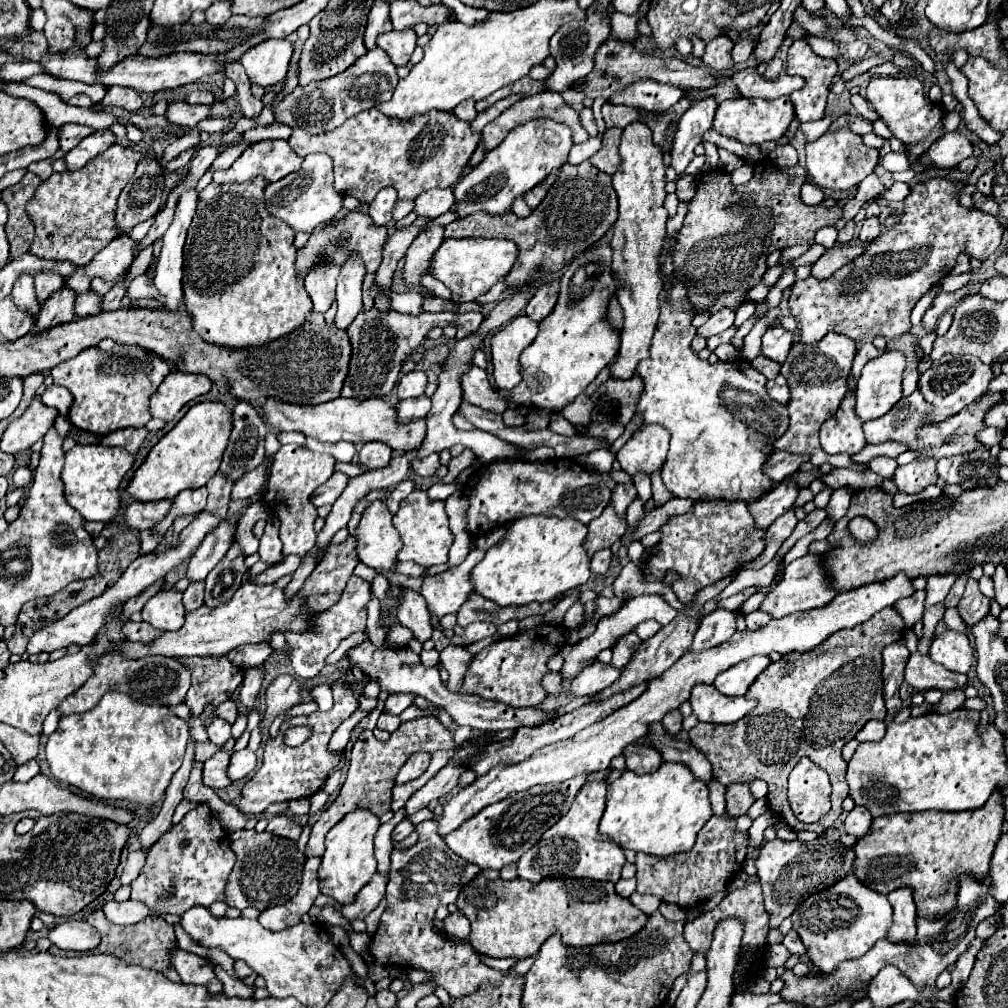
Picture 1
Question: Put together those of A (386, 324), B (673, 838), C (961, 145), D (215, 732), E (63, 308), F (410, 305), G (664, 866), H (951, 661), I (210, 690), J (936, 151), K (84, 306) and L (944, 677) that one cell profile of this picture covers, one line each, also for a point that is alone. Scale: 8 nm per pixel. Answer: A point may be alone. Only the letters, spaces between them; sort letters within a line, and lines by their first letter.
A
B
C J
D
E
F
G
H
I
K
L

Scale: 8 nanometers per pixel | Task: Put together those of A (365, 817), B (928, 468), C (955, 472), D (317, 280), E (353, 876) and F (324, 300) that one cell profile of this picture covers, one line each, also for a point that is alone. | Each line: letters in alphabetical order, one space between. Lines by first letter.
A E
B
C
D F

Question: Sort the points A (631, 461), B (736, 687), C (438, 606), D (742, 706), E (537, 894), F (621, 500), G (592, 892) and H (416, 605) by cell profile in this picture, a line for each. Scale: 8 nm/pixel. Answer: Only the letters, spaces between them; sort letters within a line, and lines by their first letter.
A
B
C
D
E G
F
H

